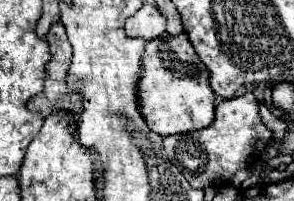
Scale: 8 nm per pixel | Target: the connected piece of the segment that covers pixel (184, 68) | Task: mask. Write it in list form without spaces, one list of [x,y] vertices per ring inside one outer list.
[[[166,32],[162,38],[146,42],[142,64],[144,74],[138,84],[138,94],[142,114],[150,130],[160,136],[170,136],[180,132],[194,132],[212,124],[216,96],[210,90],[210,70],[206,70],[184,32],[178,36]]]

